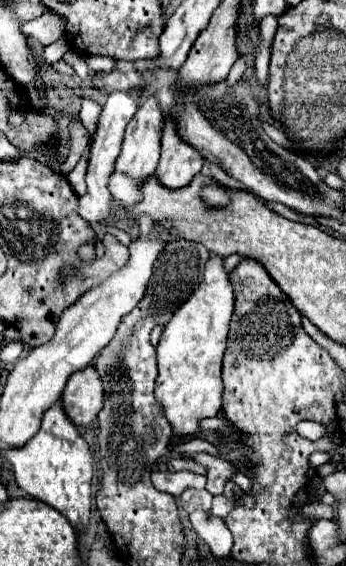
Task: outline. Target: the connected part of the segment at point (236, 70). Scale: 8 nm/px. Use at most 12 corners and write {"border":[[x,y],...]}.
{"border":[[237,59],[227,75],[227,83],[237,83],[247,71],[245,59]]}

